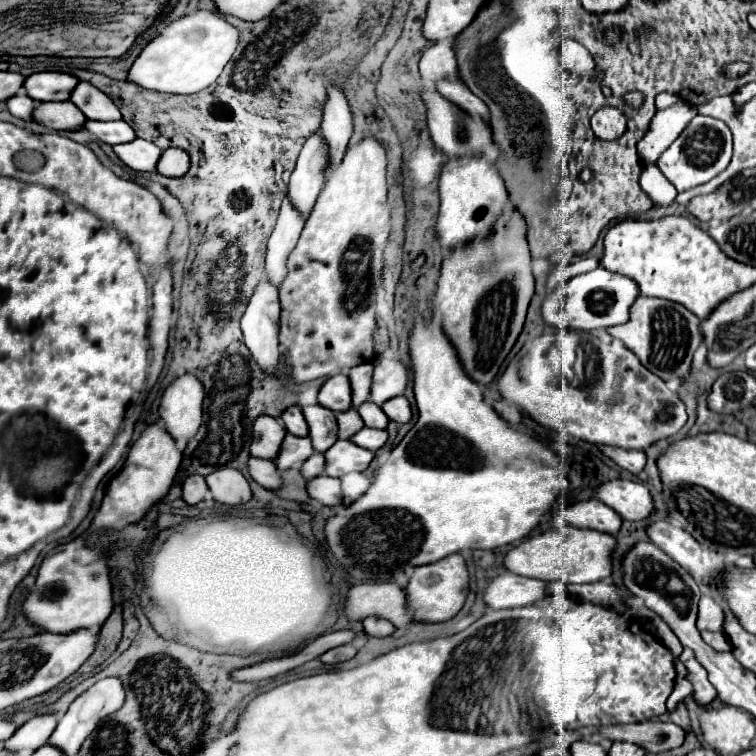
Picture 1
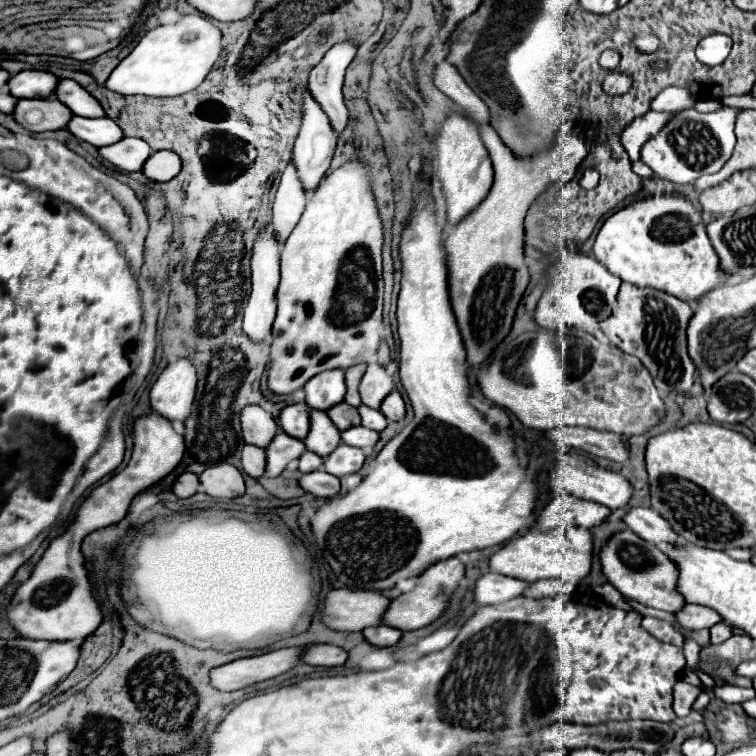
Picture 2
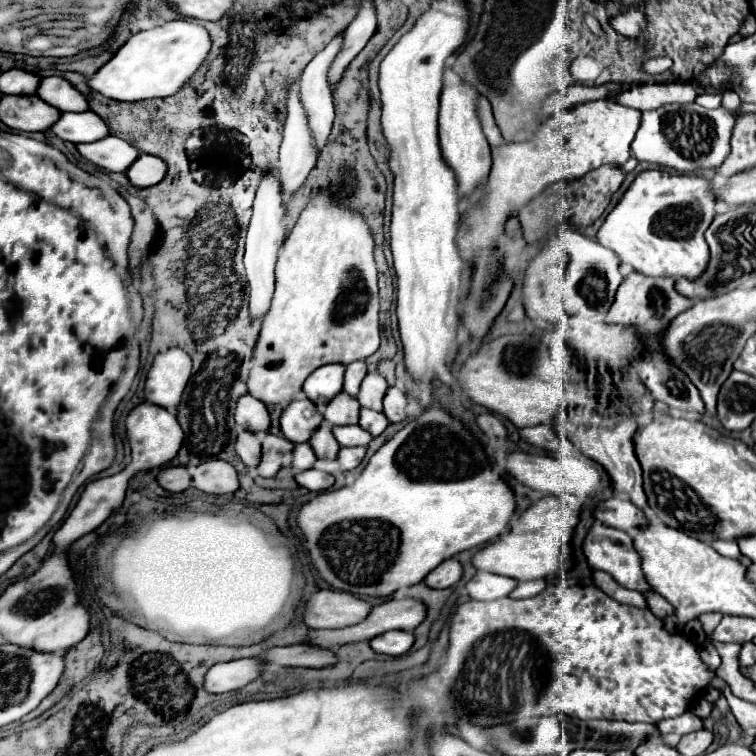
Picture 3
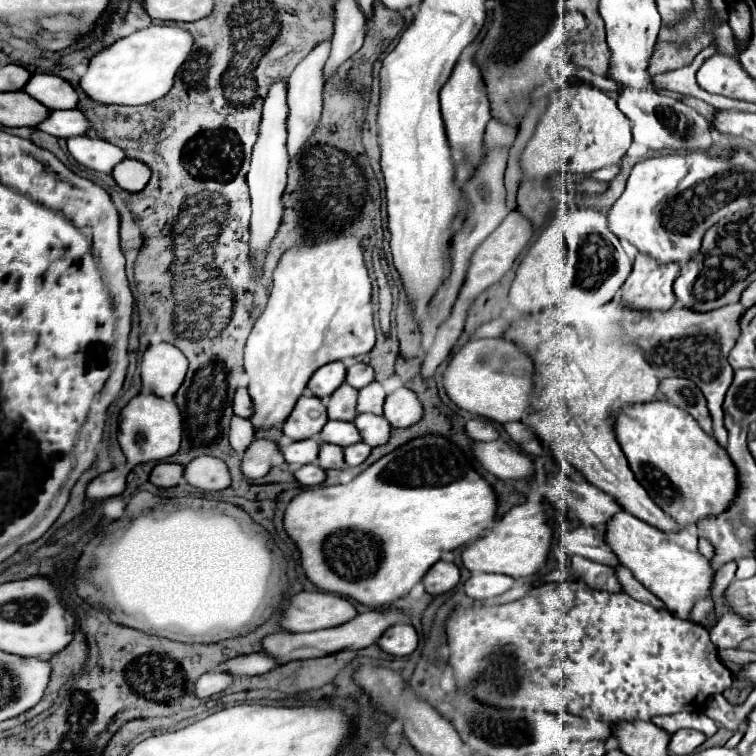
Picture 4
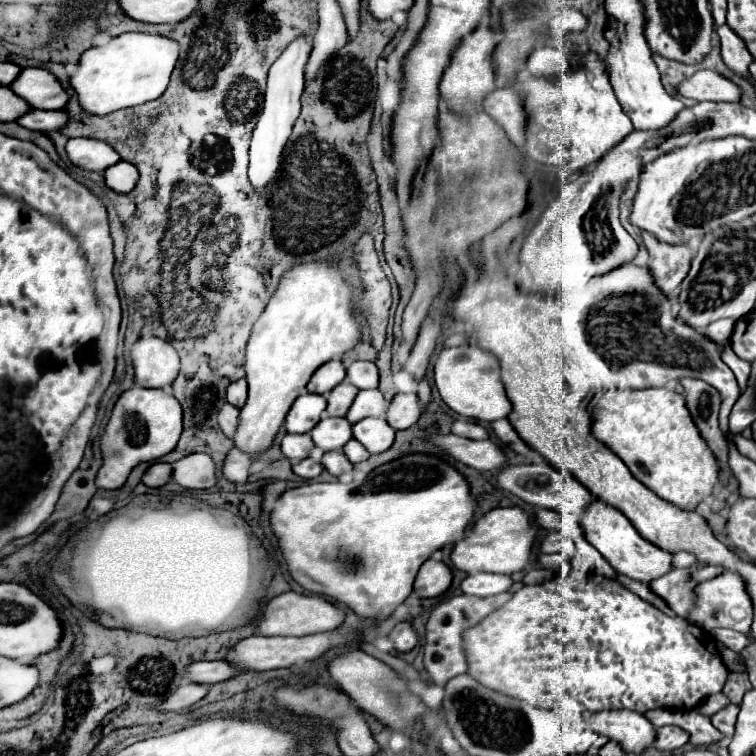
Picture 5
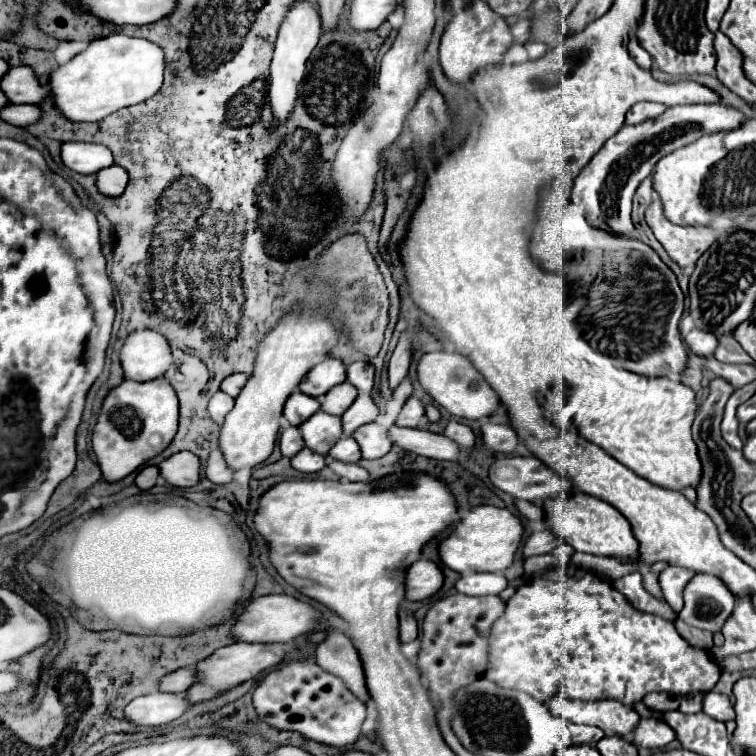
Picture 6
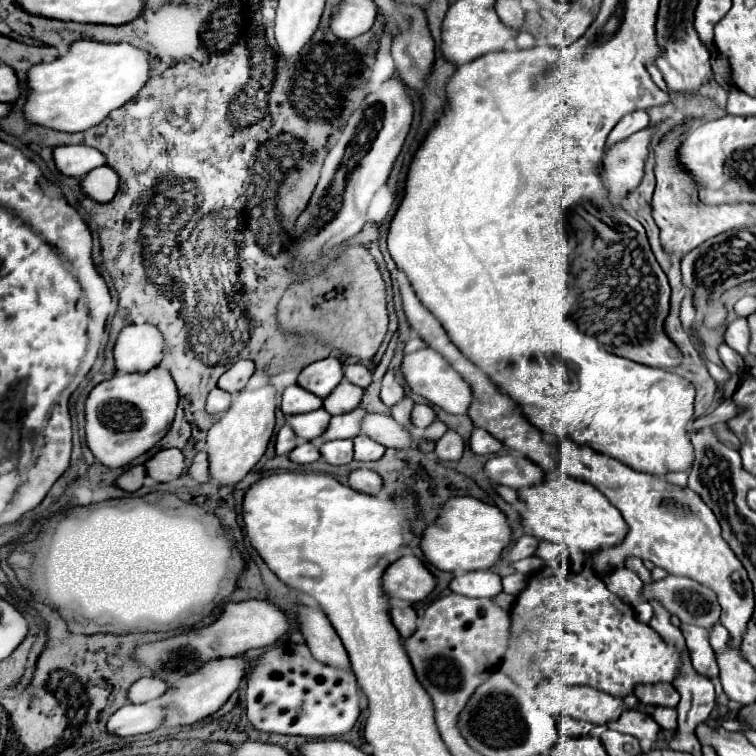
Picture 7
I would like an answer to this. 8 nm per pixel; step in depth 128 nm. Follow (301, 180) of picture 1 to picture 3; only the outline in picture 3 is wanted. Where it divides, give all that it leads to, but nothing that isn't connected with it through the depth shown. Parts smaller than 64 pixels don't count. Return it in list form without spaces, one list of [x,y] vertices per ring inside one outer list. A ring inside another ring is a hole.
[[[344,32],[338,34],[318,56],[312,58],[312,62],[304,68],[304,74],[300,78],[300,96],[308,110],[308,122],[310,130],[316,138],[316,148],[322,150],[322,146],[328,142],[332,120],[334,120],[334,104],[332,104],[332,90],[328,84],[328,68],[332,60],[338,56],[344,42]]]

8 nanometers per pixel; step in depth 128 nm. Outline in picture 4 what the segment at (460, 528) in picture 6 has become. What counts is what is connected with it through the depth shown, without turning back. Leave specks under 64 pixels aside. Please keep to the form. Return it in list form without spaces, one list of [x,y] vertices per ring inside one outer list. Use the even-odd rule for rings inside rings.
[[[538,500],[526,502],[530,504],[514,508],[516,514],[514,510],[508,510],[498,522],[494,522],[492,530],[486,536],[476,538],[462,550],[462,564],[470,572],[498,572],[512,578],[524,578],[532,576],[546,564],[554,540],[554,530],[542,516],[542,506],[538,504]]]

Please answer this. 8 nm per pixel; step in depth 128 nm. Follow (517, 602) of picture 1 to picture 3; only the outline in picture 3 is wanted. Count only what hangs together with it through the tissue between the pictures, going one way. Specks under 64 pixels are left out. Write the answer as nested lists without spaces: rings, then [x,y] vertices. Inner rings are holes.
[[[477,570],[476,576],[466,584],[466,592],[472,600],[498,600],[508,596],[516,584],[518,582],[512,578]]]

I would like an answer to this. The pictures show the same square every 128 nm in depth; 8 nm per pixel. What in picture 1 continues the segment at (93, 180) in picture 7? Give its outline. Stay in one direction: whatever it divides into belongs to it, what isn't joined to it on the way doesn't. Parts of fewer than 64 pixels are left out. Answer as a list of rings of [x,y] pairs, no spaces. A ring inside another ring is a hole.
[[[180,148],[164,150],[156,164],[156,172],[168,178],[180,178],[188,172],[188,168],[190,168],[190,156]]]

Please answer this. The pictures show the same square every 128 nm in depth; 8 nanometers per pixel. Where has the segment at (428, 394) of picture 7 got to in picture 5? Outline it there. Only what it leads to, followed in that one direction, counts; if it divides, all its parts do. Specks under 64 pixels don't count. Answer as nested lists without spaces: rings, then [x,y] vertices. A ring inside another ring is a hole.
[[[458,346],[458,348],[444,348],[434,362],[434,384],[438,388],[440,398],[458,414],[474,420],[494,422],[506,418],[512,410],[510,400],[506,398],[504,384],[500,380],[500,366],[498,360],[480,348],[472,346]]]

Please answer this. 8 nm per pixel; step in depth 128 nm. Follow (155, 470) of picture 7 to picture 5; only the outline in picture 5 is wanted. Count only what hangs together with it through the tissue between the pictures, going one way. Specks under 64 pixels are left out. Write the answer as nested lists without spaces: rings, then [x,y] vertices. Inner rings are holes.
[[[188,454],[172,464],[172,480],[190,490],[212,488],[216,484],[214,462],[208,454]]]

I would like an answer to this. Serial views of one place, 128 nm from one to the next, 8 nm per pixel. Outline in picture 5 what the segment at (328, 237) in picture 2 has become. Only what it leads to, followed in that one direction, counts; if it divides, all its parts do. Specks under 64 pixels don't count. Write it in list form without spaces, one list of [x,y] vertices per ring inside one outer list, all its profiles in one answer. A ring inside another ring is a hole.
[[[308,262],[308,264],[296,264],[290,272],[286,272],[280,280],[278,290],[274,292],[272,300],[268,302],[264,314],[254,324],[252,336],[248,340],[246,348],[246,380],[248,380],[248,400],[244,408],[240,408],[238,416],[238,428],[232,436],[232,442],[238,450],[246,454],[260,454],[266,452],[280,426],[284,424],[284,418],[294,404],[294,400],[300,396],[300,392],[306,388],[308,380],[320,368],[324,362],[342,358],[344,352],[354,348],[360,342],[360,324],[352,316],[352,286],[344,280],[340,270],[334,266],[328,266],[324,262]]]

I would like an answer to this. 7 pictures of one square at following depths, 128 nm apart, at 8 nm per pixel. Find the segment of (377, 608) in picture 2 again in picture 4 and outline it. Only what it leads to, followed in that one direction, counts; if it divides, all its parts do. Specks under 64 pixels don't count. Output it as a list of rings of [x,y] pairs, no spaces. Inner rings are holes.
[[[298,592],[290,596],[280,626],[286,632],[310,632],[340,626],[356,616],[354,606],[330,592]]]

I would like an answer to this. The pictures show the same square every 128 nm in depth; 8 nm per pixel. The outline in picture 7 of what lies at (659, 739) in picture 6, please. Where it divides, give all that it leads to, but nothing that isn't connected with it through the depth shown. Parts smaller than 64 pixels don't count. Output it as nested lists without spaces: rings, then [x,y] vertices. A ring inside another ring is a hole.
[[[626,710],[620,714],[618,720],[606,724],[608,730],[616,730],[622,734],[636,736],[638,740],[650,740],[656,742],[660,738],[660,726],[644,712],[640,710]]]

